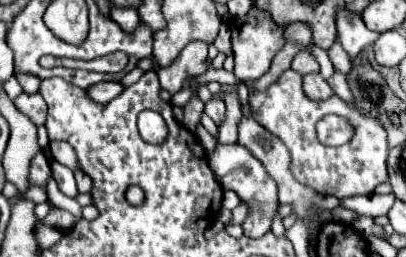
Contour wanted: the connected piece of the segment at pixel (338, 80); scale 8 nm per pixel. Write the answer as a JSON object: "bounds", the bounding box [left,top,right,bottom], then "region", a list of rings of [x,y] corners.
{"bounds":[327,71,353,105],"region":[[[337,71],[329,77],[329,81],[327,81],[329,85],[331,85],[331,89],[335,91],[335,95],[339,95],[343,101],[347,101],[349,105],[353,105],[353,95],[351,95],[351,89],[349,89],[349,85],[347,85],[347,81],[345,81],[345,75],[339,75]]]}

